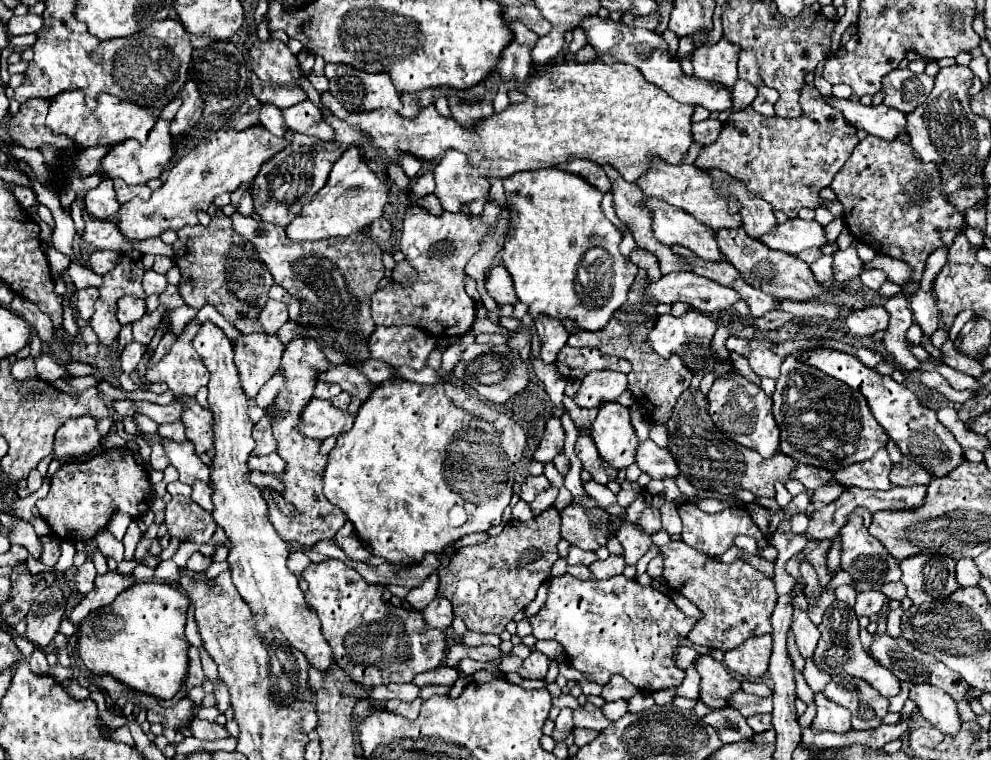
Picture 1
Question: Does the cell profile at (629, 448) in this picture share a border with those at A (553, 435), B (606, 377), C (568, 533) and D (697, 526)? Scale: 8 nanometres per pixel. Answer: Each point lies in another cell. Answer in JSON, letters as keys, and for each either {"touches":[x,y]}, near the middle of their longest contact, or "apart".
{"A":"apart","B":{"touches":[606,400]},"C":"apart","D":"apart"}

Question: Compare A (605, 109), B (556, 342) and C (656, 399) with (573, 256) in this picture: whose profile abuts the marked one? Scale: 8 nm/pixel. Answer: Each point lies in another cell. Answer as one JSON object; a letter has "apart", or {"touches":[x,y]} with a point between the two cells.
{"A":{"touches":[530,170]},"B":{"touches":[547,315]},"C":{"touches":[616,311]}}

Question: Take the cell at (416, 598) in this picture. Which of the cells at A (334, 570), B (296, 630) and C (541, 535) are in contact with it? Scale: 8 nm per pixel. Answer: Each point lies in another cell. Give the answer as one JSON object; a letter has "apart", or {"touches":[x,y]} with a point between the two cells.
{"A":{"touches":[412,607]},"B":"apart","C":{"touches":[439,583]}}

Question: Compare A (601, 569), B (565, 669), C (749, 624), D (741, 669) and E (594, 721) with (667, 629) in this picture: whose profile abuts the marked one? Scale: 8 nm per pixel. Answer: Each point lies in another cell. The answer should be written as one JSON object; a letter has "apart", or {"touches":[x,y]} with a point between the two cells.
{"A":{"touches":[607,578]},"B":{"touches":[577,669]},"C":{"touches":[692,629]},"D":"apart","E":"apart"}

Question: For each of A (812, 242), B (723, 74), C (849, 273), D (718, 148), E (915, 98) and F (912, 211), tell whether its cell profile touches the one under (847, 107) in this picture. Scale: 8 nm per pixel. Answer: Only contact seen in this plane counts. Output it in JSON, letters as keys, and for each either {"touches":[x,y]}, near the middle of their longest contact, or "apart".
{"A":"apart","B":"apart","C":"apart","D":{"touches":[842,114]},"E":{"touches":[894,108]},"F":{"touches":[887,140]}}

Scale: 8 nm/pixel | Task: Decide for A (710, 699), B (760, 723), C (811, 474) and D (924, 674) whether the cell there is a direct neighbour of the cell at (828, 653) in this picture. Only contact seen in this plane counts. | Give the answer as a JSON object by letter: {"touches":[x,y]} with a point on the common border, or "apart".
{"A":"apart","B":"apart","C":"apart","D":{"touches":[885,667]}}

